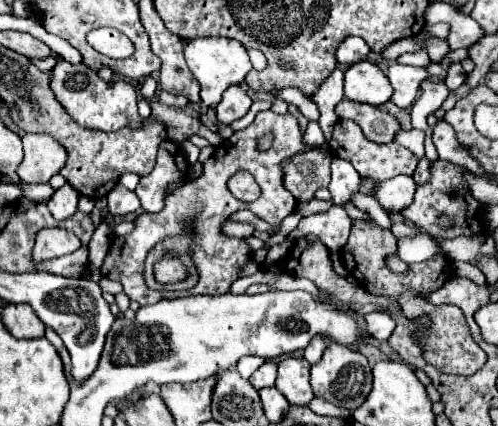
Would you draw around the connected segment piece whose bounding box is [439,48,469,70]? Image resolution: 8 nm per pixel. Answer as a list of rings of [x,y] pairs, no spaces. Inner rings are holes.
[[[460,48],[458,50],[449,52],[442,60],[442,62],[439,63],[441,67],[443,67],[445,70],[448,70],[448,66],[450,65],[450,62],[462,62],[466,58],[468,58],[468,51],[469,48]]]

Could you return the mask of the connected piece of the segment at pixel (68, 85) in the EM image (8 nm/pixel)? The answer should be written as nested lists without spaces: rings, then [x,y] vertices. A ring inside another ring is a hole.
[[[58,60],[56,68],[52,70],[50,82],[56,98],[66,108],[66,112],[84,128],[100,130],[100,132],[116,132],[126,126],[140,126],[142,118],[136,108],[136,90],[126,80],[112,80],[104,82],[98,74],[88,68],[86,64],[68,64],[66,60]]]

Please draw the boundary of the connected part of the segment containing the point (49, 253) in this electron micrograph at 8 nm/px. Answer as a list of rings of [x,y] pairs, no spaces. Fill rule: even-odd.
[[[48,228],[48,230],[40,230],[36,236],[36,244],[32,250],[32,260],[36,262],[44,262],[44,260],[52,260],[56,256],[64,256],[64,254],[72,254],[80,248],[80,240],[70,234],[68,230],[62,228]]]

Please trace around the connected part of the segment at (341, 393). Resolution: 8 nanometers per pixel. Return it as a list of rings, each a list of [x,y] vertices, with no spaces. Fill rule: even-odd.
[[[330,344],[324,350],[322,360],[310,368],[310,384],[314,396],[348,410],[356,410],[358,406],[362,406],[362,400],[366,400],[366,394],[370,394],[370,378],[372,378],[372,368],[366,356],[338,344]]]

